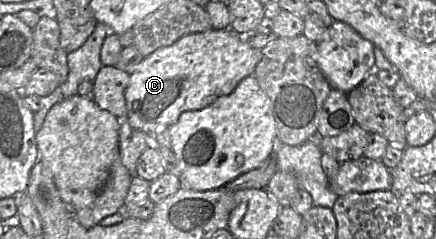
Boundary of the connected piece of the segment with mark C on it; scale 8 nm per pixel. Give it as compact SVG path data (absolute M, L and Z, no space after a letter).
M230 28L186 34L172 45L155 50L135 67L125 91L127 115L121 121L155 137L160 129L173 125L183 112L201 109L218 97L232 93L242 79L254 74L261 58L261 49L252 47L247 35L239 35Z

